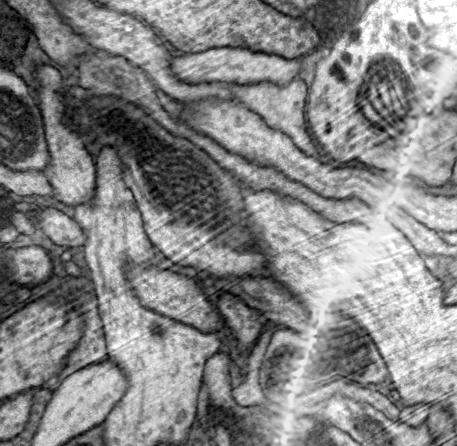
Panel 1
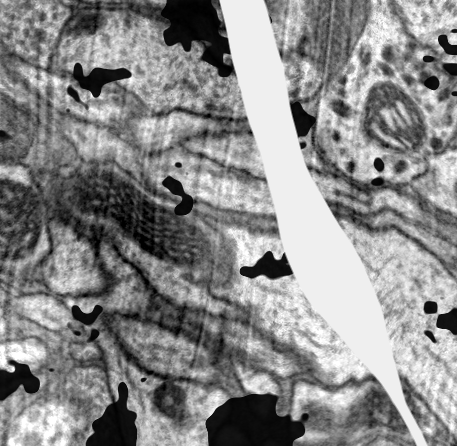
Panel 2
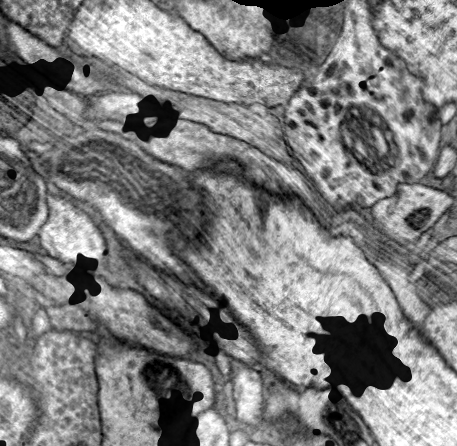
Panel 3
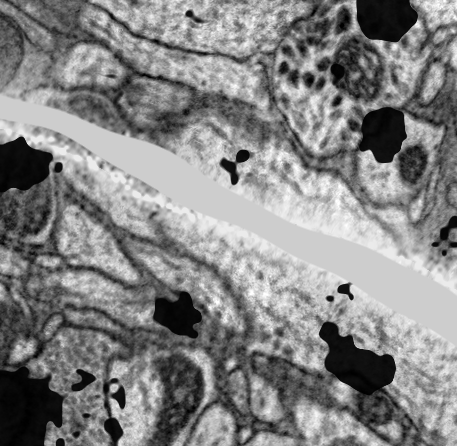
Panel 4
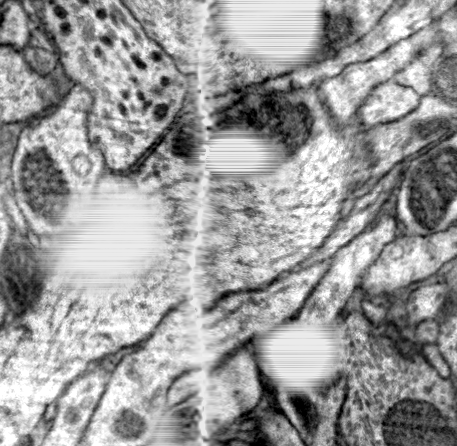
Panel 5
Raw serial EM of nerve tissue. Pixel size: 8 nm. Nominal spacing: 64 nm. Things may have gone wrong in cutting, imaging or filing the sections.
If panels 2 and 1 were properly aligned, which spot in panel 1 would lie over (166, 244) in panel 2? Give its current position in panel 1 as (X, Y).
(162, 180)

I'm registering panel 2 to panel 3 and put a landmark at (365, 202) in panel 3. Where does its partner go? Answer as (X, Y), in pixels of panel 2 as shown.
(398, 182)

